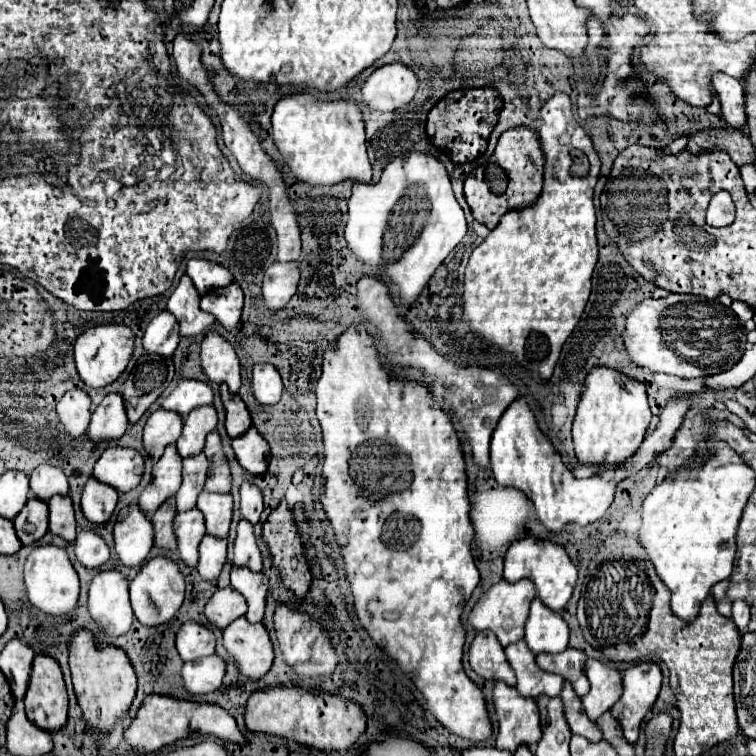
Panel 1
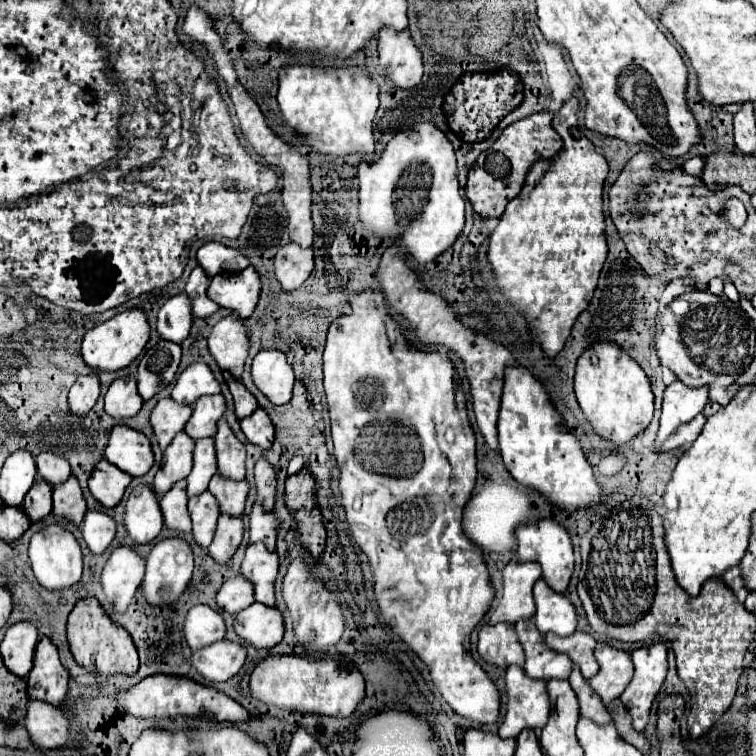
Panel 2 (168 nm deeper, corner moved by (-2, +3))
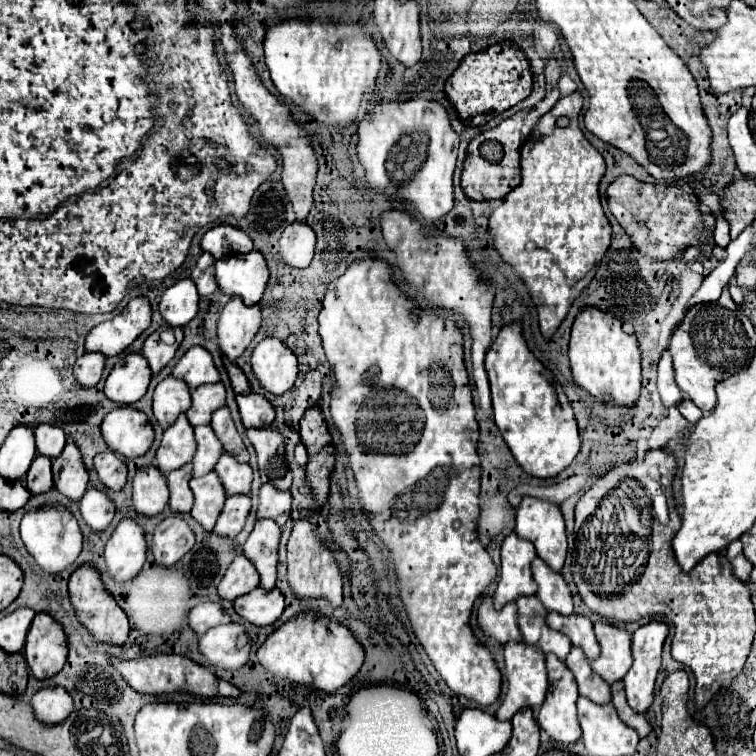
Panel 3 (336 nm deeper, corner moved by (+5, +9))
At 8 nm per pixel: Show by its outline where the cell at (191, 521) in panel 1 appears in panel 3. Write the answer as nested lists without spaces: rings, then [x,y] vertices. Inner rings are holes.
[[[209,472],[201,478],[193,478],[191,490],[195,494],[195,506],[193,506],[191,514],[207,532],[211,532],[217,522],[217,516],[227,500],[221,478],[217,476],[217,472]]]

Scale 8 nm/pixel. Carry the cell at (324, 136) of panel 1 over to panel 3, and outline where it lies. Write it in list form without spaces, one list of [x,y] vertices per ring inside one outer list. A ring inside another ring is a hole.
[[[281,20],[273,24],[265,36],[265,62],[271,72],[271,80],[277,90],[293,100],[301,110],[313,116],[315,122],[327,126],[347,126],[361,116],[363,94],[373,92],[375,78],[381,64],[381,54],[369,30],[359,28],[357,24],[341,22],[323,22],[323,20]]]

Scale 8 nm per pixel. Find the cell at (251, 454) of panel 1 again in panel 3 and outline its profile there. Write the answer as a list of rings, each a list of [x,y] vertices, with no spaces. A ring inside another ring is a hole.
[[[251,392],[245,396],[237,396],[237,404],[245,428],[267,428],[275,420],[273,404],[261,394]]]

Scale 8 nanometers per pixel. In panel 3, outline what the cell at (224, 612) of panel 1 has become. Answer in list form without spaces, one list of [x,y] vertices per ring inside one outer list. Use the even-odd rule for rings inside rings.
[[[241,554],[233,558],[233,564],[227,568],[227,574],[223,576],[217,590],[223,600],[233,602],[235,598],[257,588],[259,580],[261,576],[257,576],[257,568],[253,568],[253,562]]]

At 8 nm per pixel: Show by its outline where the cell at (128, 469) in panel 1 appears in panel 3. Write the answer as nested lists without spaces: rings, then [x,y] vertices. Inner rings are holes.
[[[121,406],[109,412],[103,420],[101,432],[109,448],[123,458],[143,456],[155,440],[153,426],[145,412],[131,406]]]

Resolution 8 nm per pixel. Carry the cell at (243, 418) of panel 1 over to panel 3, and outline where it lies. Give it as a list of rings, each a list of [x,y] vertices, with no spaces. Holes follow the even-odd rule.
[[[231,360],[225,362],[225,368],[227,368],[227,374],[231,378],[231,384],[233,384],[235,394],[249,394],[251,392],[251,386],[249,386],[249,380],[243,374],[243,370],[235,362],[231,362]]]

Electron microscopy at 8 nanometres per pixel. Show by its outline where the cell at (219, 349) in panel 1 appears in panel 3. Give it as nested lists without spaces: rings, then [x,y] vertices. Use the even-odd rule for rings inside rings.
[[[233,296],[223,308],[217,324],[221,352],[235,362],[261,328],[261,306],[245,306],[239,296]]]

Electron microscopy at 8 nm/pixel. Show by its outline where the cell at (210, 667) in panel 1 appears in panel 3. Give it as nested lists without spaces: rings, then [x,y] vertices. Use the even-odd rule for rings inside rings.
[[[235,622],[215,626],[201,636],[199,650],[213,666],[237,670],[249,660],[251,644],[247,636],[249,634],[245,632],[245,626]]]

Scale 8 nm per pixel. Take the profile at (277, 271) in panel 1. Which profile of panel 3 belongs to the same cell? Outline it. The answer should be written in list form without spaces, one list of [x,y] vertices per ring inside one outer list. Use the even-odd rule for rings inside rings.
[[[291,222],[281,240],[281,258],[293,266],[293,268],[307,268],[313,260],[313,252],[315,252],[315,232],[309,224],[301,224],[301,222]]]

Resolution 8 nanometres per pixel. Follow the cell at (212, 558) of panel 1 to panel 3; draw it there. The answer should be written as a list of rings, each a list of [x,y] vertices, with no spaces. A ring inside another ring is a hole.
[[[241,494],[241,496],[229,496],[227,502],[225,502],[225,508],[213,528],[215,534],[219,536],[229,536],[229,538],[235,538],[245,520],[247,520],[247,514],[251,510],[251,498],[249,494]]]

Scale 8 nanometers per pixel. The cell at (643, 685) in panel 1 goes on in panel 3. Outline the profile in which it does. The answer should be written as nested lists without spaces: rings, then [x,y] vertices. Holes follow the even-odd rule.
[[[651,620],[633,632],[633,666],[625,674],[627,702],[635,712],[645,712],[655,696],[655,678],[661,668],[661,650],[669,634],[665,622]]]

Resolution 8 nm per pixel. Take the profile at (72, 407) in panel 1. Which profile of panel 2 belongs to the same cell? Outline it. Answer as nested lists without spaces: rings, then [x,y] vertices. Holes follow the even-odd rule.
[[[96,374],[80,376],[68,394],[68,404],[72,408],[72,414],[76,414],[76,416],[88,414],[94,408],[98,396],[100,396],[100,382],[98,382]]]

